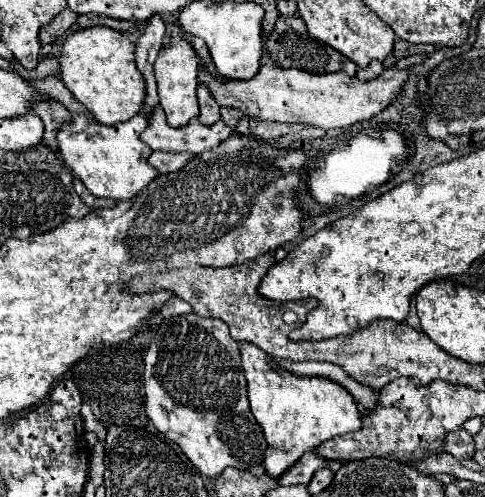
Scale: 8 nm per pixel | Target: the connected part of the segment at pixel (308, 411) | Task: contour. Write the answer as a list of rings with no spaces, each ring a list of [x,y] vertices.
[[[242,343],[242,365],[248,381],[250,409],[268,443],[262,465],[270,477],[278,479],[306,451],[314,451],[324,441],[362,427],[358,405],[342,385],[324,377],[296,377],[278,367],[252,343]]]

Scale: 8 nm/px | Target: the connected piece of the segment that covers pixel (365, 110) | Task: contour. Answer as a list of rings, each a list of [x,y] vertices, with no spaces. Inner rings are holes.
[[[200,67],[200,83],[206,83],[208,89],[212,91],[214,99],[218,105],[230,105],[240,111],[244,111],[248,117],[256,117],[260,121],[276,121],[276,123],[304,123],[312,127],[322,127],[322,129],[338,129],[338,127],[350,127],[358,121],[366,121],[380,113],[400,91],[402,83],[408,77],[408,69],[384,69],[378,77],[362,83],[356,77],[348,77],[346,73],[326,73],[326,75],[312,75],[306,71],[298,69],[280,69],[280,67],[262,67],[260,73],[254,79],[248,81],[234,81],[234,79],[214,79],[206,67]]]

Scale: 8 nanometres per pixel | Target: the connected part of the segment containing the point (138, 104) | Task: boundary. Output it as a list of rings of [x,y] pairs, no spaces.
[[[88,27],[70,33],[60,55],[60,79],[98,123],[118,125],[142,111],[146,85],[134,63],[134,43],[110,27]]]

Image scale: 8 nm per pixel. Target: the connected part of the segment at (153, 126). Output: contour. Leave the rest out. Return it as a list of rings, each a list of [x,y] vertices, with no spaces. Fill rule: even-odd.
[[[162,107],[154,109],[148,121],[150,123],[148,129],[142,133],[142,141],[154,151],[190,151],[198,155],[220,145],[232,133],[232,129],[224,121],[202,125],[198,119],[192,119],[184,127],[174,129],[166,123]]]

